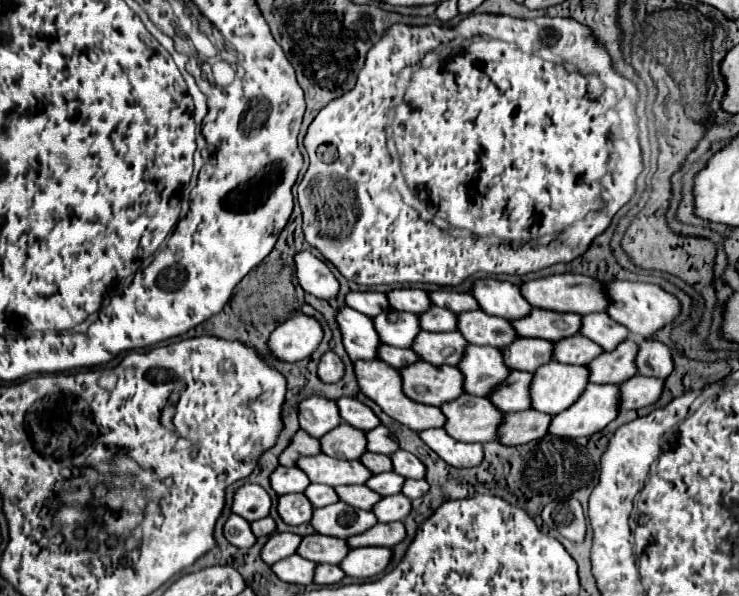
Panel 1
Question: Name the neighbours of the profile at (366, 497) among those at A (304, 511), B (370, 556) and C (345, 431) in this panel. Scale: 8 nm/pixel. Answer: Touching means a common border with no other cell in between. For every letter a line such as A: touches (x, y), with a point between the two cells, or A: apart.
A: apart
B: apart
C: apart

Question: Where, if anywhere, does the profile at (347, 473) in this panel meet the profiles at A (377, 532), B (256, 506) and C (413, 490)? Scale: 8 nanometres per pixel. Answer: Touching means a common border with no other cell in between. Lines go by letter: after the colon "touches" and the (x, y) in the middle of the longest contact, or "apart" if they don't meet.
A: apart
B: apart
C: apart

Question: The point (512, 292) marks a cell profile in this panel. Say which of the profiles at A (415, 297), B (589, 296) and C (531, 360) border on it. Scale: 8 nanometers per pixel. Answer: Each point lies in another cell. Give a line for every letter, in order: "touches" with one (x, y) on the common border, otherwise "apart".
A: apart
B: touches (524, 298)
C: apart

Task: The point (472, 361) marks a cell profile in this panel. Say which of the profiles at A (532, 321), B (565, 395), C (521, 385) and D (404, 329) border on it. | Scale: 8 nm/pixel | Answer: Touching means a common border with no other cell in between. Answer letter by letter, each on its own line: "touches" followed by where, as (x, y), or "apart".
A: apart
B: apart
C: touches (497, 384)
D: apart

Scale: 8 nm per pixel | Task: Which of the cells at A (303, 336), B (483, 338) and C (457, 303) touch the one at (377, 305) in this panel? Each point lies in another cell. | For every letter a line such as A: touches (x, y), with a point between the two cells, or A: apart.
A: apart
B: apart
C: apart

